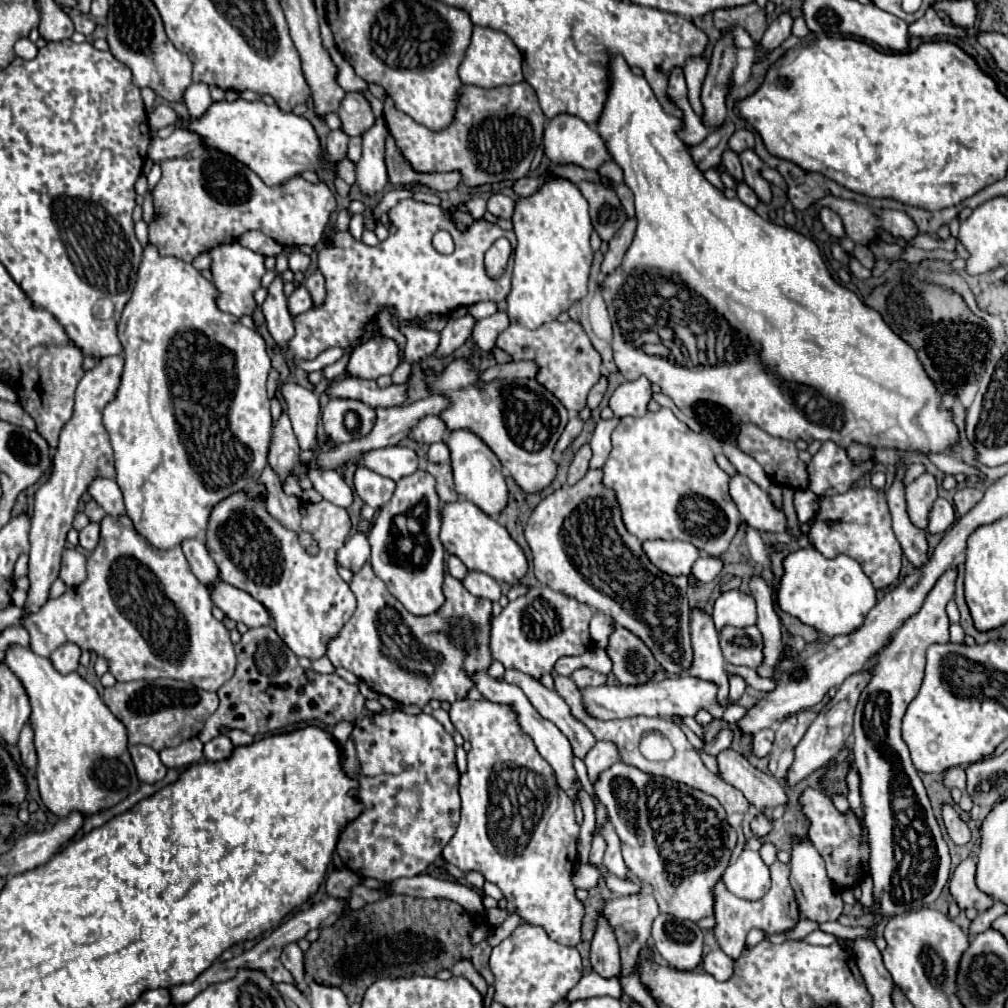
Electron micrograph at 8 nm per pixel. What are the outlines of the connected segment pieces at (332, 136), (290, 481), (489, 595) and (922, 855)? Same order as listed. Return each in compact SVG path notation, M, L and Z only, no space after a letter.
M343 129L329 131L325 147L327 147L327 153L329 153L329 157L333 161L337 161L337 159L341 159L341 157L347 155L347 141L349 141L349 137L343 133Z
M285 477L283 479L283 491L287 495L295 495L295 497L301 497L303 495L303 489L299 487L299 481L295 477Z
M469 571L463 585L475 597L485 597L489 601L499 601L499 597L501 597L499 583L493 577L489 577L487 573L481 573L481 571Z
M947 569L925 597L923 607L911 615L881 649L873 665L873 677L861 693L855 711L853 761L861 777L861 803L869 841L869 873L873 877L871 911L875 913L875 923L879 923L881 917L893 917L905 909L919 911L927 907L939 897L949 879L949 847L941 837L925 787L911 763L909 749L901 739L901 719L921 687L927 647L949 641L945 605L955 593L955 577L955 569Z

